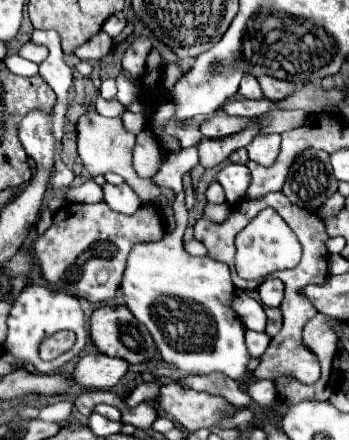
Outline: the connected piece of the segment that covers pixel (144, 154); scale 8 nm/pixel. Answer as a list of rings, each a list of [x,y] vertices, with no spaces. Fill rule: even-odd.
[[[150,129],[138,133],[138,141],[133,150],[133,167],[140,177],[152,177],[160,169],[164,161],[164,153],[158,147],[156,137]]]

